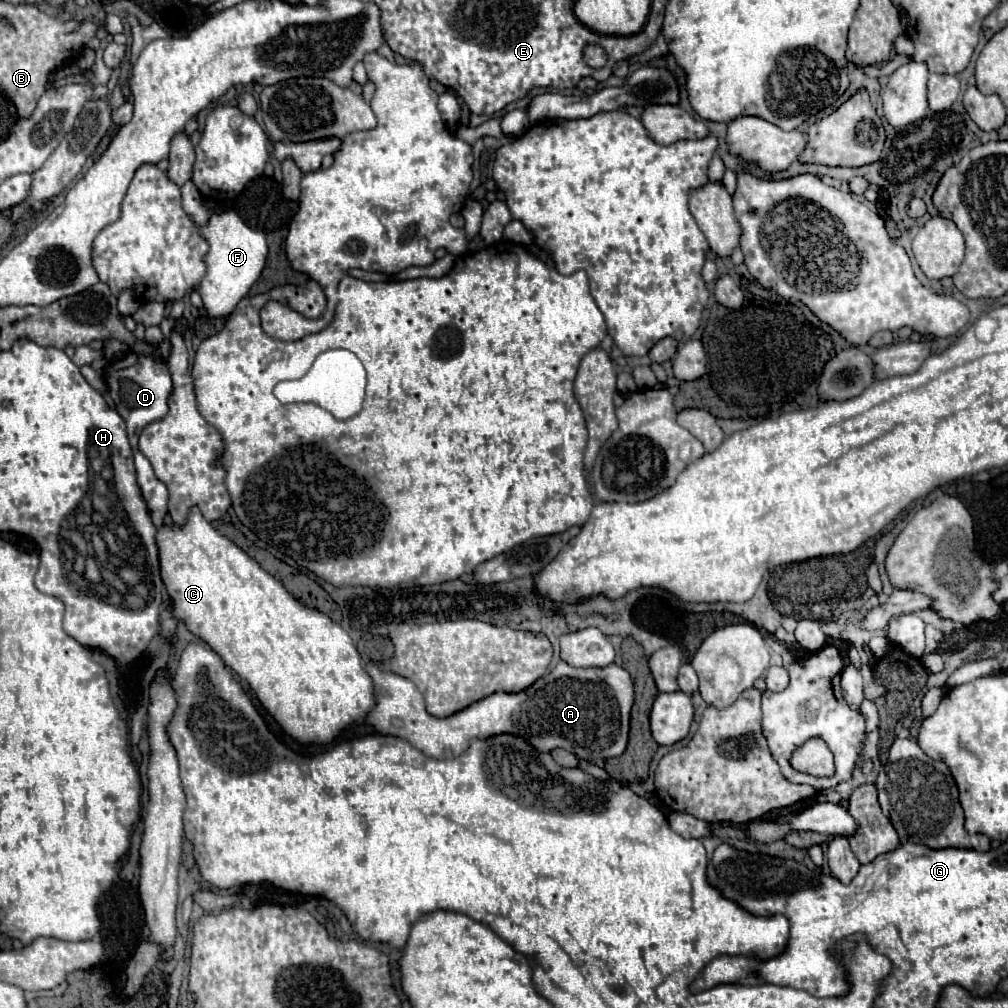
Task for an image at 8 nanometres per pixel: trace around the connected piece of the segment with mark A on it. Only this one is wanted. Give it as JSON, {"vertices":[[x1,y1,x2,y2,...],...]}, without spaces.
{"vertices":[[560,661,550,673,540,677,532,687,520,693,494,693,488,695,486,699,480,699,478,703,466,707,464,711,458,711,446,719,438,719,428,715,424,707,424,697,418,691,418,687,396,673,386,673,374,663,366,665,368,675,372,677,374,683,374,697,376,697,376,709,368,713,366,723,374,727,374,731,382,735,394,735,400,739,406,739,412,743,416,749,426,753,428,757,436,759,452,759,458,757,468,749,470,739,474,737,490,737,498,733,512,733,528,743,532,743,538,751,550,751,556,747,562,747,566,751,572,751,578,759,610,759,610,757,620,757,626,749,628,743,628,731,630,731,630,709,634,705,634,687,632,679,626,673,626,669,618,665,608,665,602,669,576,669,564,661]]}

